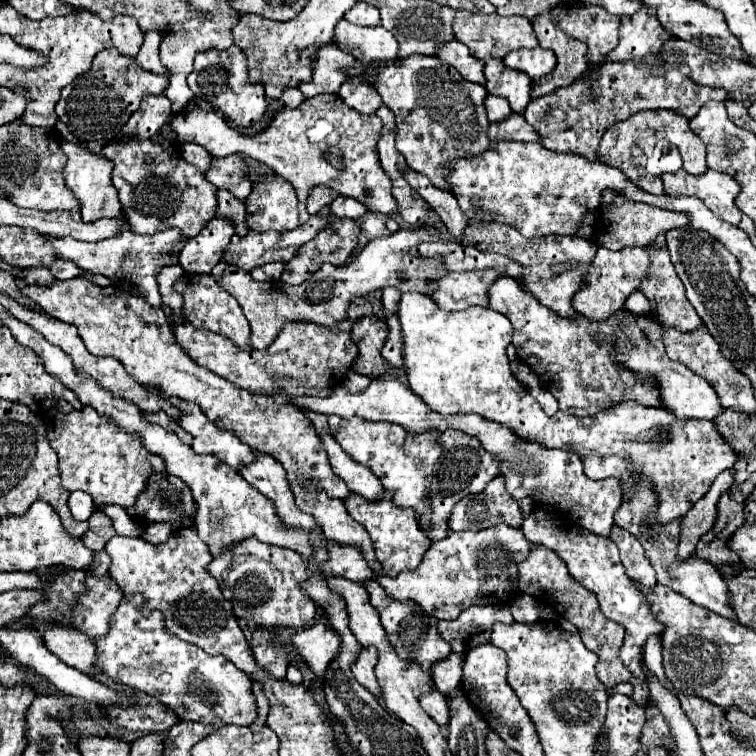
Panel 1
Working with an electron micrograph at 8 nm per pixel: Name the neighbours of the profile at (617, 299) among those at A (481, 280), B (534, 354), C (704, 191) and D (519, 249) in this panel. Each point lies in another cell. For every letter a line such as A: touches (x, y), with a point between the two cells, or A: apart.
A: apart
B: touches (592, 319)
C: apart
D: touches (581, 282)

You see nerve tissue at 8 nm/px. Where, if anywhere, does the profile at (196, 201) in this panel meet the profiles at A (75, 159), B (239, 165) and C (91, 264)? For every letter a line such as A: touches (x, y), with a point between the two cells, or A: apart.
A: touches (113, 183)
B: touches (210, 181)
C: touches (159, 231)

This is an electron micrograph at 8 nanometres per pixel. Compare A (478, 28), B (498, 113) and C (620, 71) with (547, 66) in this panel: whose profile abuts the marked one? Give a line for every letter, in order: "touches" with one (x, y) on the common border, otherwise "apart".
A: touches (519, 48)
B: apart
C: apart

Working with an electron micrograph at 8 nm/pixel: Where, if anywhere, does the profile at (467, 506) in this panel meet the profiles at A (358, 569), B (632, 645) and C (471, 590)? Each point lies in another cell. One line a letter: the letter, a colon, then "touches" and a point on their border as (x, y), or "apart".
A: apart
B: touches (526, 515)
C: touches (485, 528)

